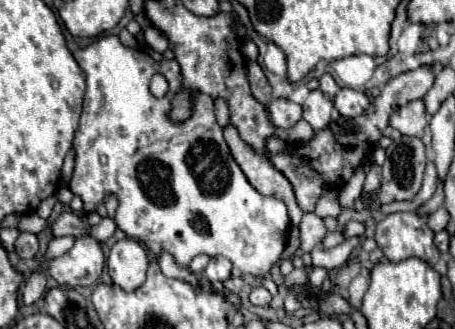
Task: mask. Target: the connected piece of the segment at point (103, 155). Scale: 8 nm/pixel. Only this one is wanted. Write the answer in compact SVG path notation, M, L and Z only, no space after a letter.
M105 35L93 41L89 47L75 53L75 61L87 73L87 89L81 123L73 141L75 171L69 189L73 195L81 197L83 211L95 211L97 205L113 193L119 199L115 213L117 227L129 237L141 241L155 257L171 253L179 267L187 267L199 253L207 253L209 257L223 255L233 263L235 275L265 277L285 249L289 231L287 207L277 197L261 195L247 181L223 139L223 129L213 113L213 99L195 93L191 117L185 121L169 119L171 103L175 95L183 91L179 63L165 61L169 93L157 99L149 91L149 81L157 71L157 63L139 47L125 47L117 35Z

